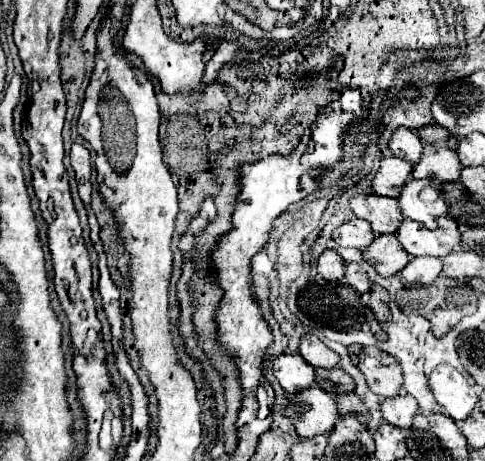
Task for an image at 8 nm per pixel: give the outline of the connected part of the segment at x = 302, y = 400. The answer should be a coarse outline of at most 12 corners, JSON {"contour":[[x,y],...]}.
{"contour":[[319,386],[289,396],[301,438],[331,434],[337,400]]}

